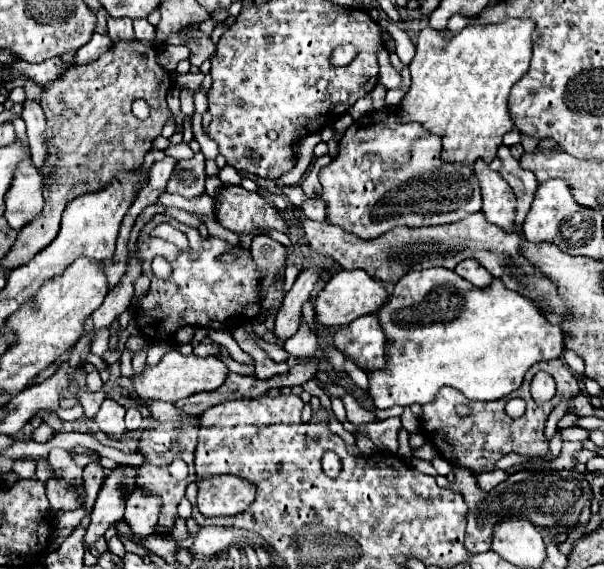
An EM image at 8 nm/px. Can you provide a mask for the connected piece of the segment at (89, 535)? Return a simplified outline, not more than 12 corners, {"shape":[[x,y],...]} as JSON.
{"shape":[[137,468],[113,470],[93,506],[83,536],[89,550],[111,524],[123,518],[125,496],[133,488]]}

